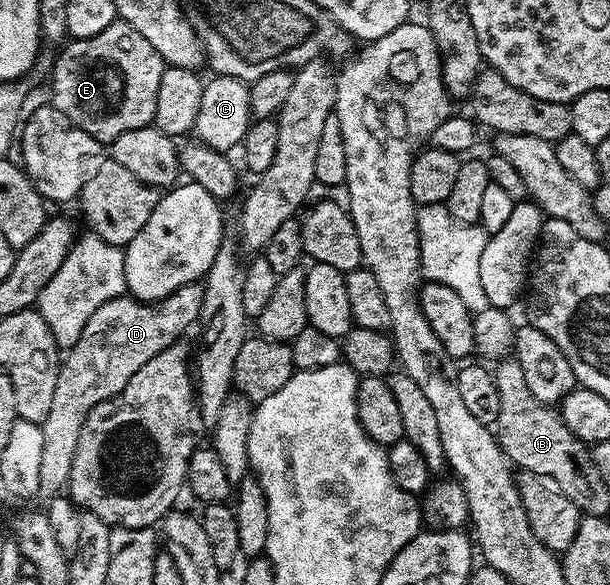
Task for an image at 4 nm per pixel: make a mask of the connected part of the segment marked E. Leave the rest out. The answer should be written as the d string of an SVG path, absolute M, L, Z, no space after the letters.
M115 19L108 27L104 27L104 31L100 31L100 35L71 40L62 51L62 57L53 58L48 88L52 94L52 104L59 108L76 128L86 131L92 139L109 143L124 135L124 131L136 131L153 122L156 91L160 91L164 62L156 53L156 48L152 47L148 39L144 39L135 27L126 21Z

